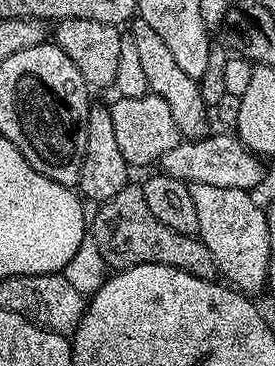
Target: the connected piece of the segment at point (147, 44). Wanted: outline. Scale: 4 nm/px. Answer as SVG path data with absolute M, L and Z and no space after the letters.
M135 19L130 22L129 35L137 46L140 62L145 70L147 88L161 99L165 99L169 111L173 114L173 123L177 123L180 138L198 139L208 136L207 113L209 113L209 107L199 90L199 81L181 71L180 64L176 62L176 57L166 47L164 40L143 20Z

